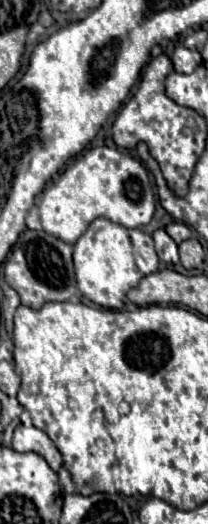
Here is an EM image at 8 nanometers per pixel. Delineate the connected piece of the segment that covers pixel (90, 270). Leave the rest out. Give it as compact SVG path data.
M96 218L74 244L74 270L78 290L84 298L104 308L122 308L126 292L134 288L142 276L158 270L158 254L154 240L142 230L130 230L108 218Z

